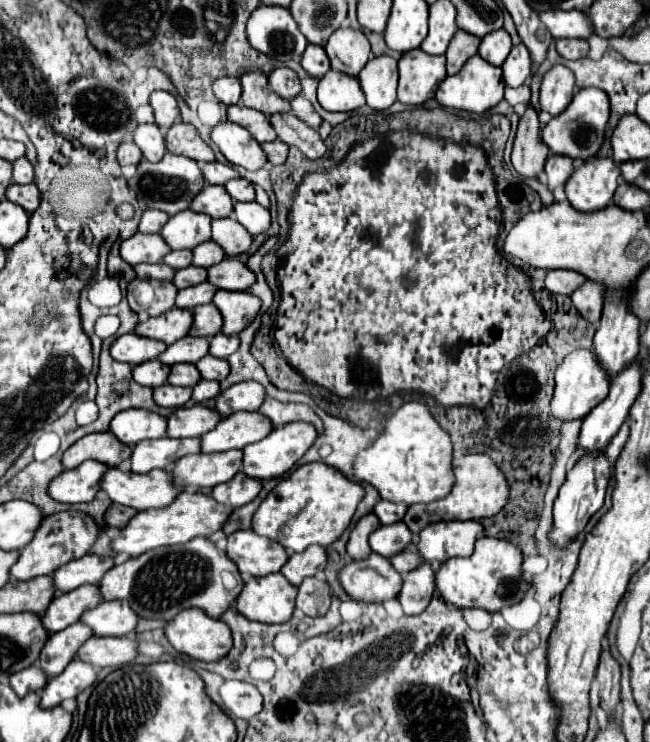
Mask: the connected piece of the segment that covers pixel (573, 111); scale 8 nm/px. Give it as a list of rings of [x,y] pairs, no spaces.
[[[580,89],[570,101],[568,109],[558,113],[558,117],[552,117],[550,123],[544,127],[542,141],[556,155],[568,155],[572,159],[588,161],[596,157],[604,141],[604,129],[608,123],[608,115],[610,115],[610,103],[608,103],[606,93],[602,93],[602,89]]]

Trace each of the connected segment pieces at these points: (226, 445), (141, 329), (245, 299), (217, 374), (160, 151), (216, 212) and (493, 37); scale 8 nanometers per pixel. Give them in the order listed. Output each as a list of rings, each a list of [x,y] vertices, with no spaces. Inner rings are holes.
[[[258,411],[234,413],[222,419],[212,431],[200,437],[202,453],[218,453],[230,449],[244,449],[246,445],[260,441],[270,433],[272,421]]]
[[[174,307],[164,315],[150,317],[148,321],[138,323],[136,333],[142,335],[142,337],[158,339],[158,341],[164,341],[166,345],[172,345],[174,341],[188,335],[192,321],[194,321],[194,317],[192,317],[190,309]]]
[[[222,289],[216,291],[212,303],[220,309],[224,317],[222,333],[226,335],[238,335],[246,325],[250,325],[262,305],[262,301],[250,295],[248,291],[222,291]]]
[[[206,355],[204,359],[200,359],[196,363],[202,379],[214,379],[214,381],[222,381],[228,373],[230,373],[230,365],[226,359],[218,359],[218,357],[210,357]]]
[[[144,123],[134,131],[134,143],[142,149],[144,159],[148,161],[160,161],[166,153],[164,147],[164,135],[160,133],[156,123]]]
[[[208,185],[194,197],[194,201],[190,203],[190,209],[196,213],[206,213],[212,219],[220,219],[220,217],[232,215],[234,203],[232,203],[232,197],[226,193],[226,189],[218,185]]]
[[[500,29],[500,31],[494,31],[482,39],[478,55],[492,65],[502,65],[504,59],[508,57],[510,49],[512,49],[510,35],[506,33],[506,29]]]

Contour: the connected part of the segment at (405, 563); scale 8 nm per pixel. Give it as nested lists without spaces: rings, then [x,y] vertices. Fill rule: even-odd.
[[[412,543],[406,551],[398,553],[396,557],[390,559],[390,563],[394,565],[394,569],[400,573],[400,575],[406,575],[410,571],[414,571],[414,567],[418,567],[422,563],[422,557],[418,557],[418,549],[416,549],[416,543]]]

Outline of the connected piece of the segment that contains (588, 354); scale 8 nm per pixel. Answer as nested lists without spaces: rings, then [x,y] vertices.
[[[592,349],[572,351],[556,369],[556,389],[550,403],[554,417],[562,421],[582,419],[606,397],[608,387],[610,387],[610,377],[606,377],[606,373],[598,369],[598,361],[594,361],[594,351]]]

